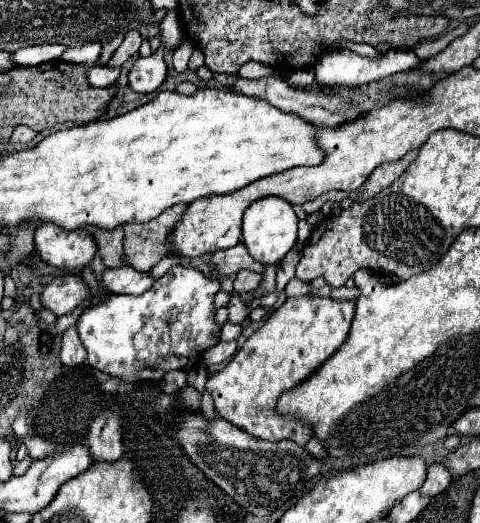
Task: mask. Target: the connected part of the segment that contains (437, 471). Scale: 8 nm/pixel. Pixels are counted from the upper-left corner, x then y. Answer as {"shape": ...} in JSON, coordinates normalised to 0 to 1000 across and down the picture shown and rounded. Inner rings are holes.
{"shape":[[[902,885],[894,893],[894,904],[890,904],[890,916],[877,931],[877,943],[902,950],[902,946],[927,939],[935,931],[935,924],[940,924],[940,904],[931,901],[931,893],[923,885]]]}

